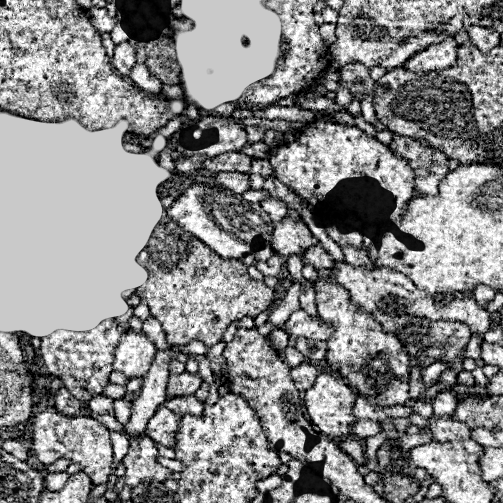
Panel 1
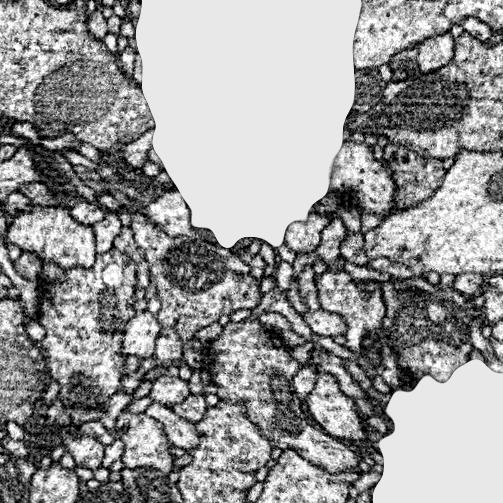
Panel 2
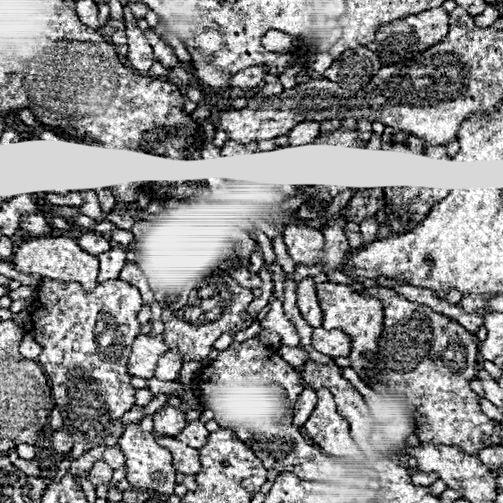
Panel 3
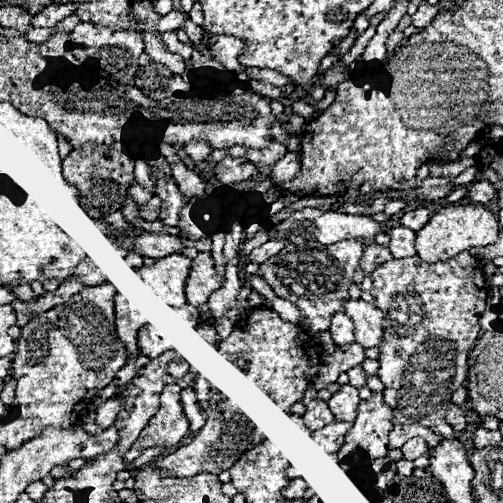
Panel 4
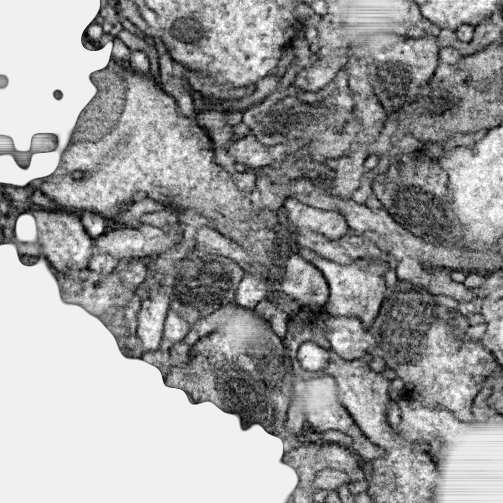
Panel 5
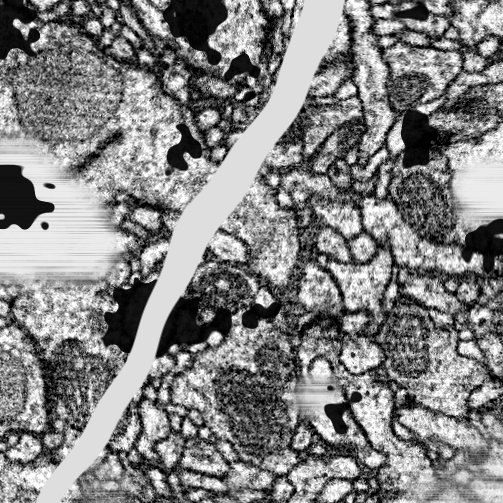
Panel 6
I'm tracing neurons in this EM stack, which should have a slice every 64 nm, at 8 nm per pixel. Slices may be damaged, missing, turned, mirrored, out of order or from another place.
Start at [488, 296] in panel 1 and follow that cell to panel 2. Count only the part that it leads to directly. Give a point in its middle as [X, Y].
[470, 285]

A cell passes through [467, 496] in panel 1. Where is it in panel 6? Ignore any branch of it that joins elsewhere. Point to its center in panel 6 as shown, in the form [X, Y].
[429, 426]

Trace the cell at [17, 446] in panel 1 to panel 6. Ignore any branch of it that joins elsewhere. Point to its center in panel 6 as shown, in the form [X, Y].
[30, 447]

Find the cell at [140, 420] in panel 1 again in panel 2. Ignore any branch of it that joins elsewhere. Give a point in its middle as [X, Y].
[169, 346]

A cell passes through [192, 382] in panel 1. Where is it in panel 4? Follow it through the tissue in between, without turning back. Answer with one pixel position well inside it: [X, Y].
[343, 404]

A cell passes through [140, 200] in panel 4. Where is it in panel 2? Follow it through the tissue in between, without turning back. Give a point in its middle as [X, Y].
[370, 221]

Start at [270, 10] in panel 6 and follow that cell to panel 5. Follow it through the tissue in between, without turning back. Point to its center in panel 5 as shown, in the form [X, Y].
[334, 43]

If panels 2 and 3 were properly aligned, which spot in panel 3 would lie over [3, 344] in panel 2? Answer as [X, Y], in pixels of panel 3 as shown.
[0, 362]

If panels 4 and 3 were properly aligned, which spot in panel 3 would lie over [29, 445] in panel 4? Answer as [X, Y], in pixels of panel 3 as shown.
[459, 448]

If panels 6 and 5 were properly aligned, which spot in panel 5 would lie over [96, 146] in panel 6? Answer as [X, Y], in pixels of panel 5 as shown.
[109, 148]

